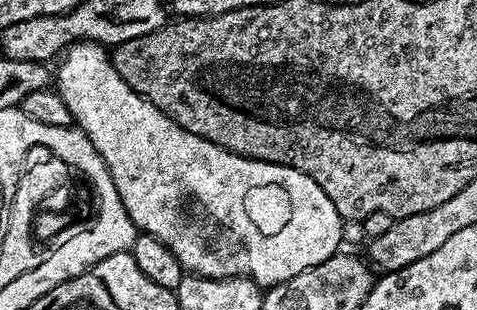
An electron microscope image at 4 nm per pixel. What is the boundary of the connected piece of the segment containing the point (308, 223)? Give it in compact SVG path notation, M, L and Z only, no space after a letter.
M79 41L64 51L60 62L61 67L55 70L55 89L63 96L67 108L71 108L71 116L77 129L89 137L91 144L95 144L99 156L103 156L107 168L111 172L111 180L115 180L119 200L123 200L123 206L127 208L127 216L131 216L131 220L137 225L140 233L155 236L155 240L167 244L167 248L171 248L171 252L175 252L182 271L198 278L250 278L258 286L268 288L283 284L287 280L291 280L291 276L299 276L299 272L303 272L315 264L323 264L323 260L338 253L343 242L341 238L343 219L339 216L335 204L331 204L331 200L327 200L327 192L323 192L323 188L319 188L319 184L315 184L315 180L311 180L311 176L283 164L271 164L270 162L260 162L254 158L244 158L242 154L224 150L219 144L215 144L195 132L187 132L179 124L175 124L175 120L167 117L162 110L155 108L155 104L148 102L143 96L139 96L126 84L123 76L119 76L119 72L113 67L112 57L107 53L104 45L92 41Z

